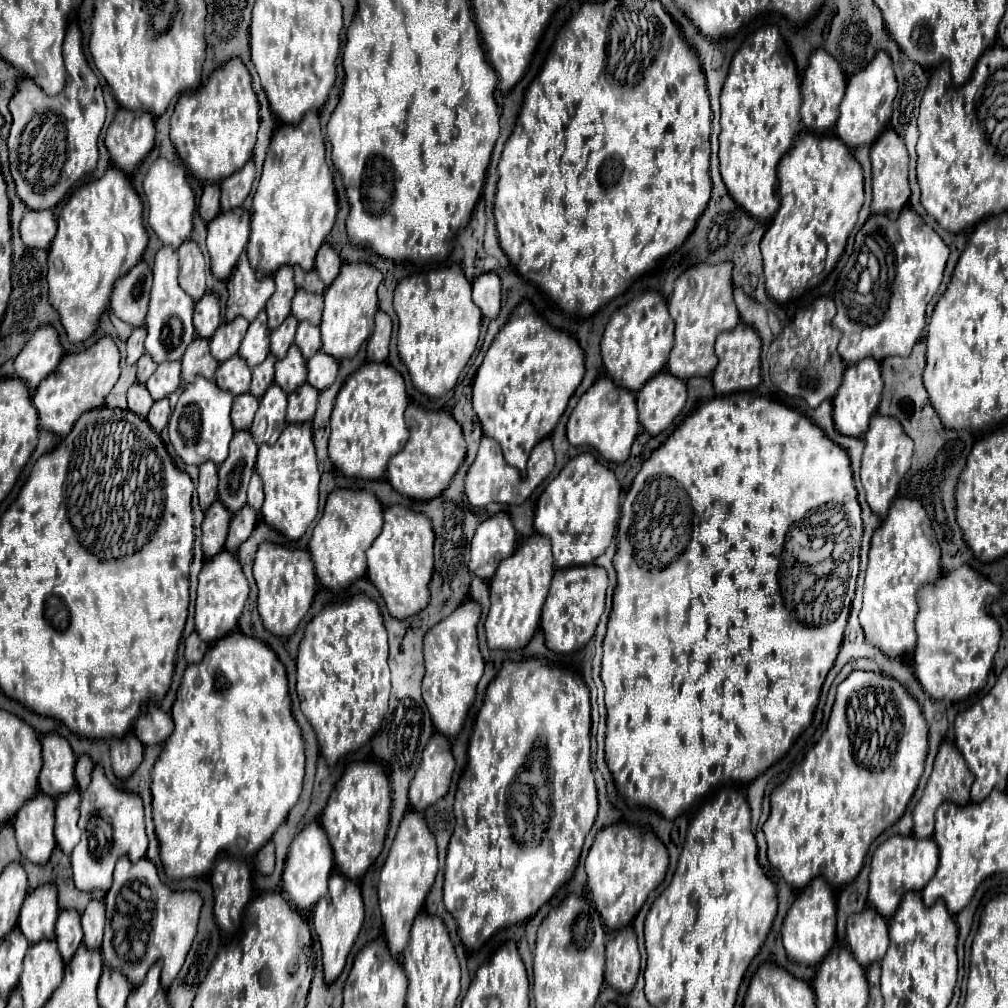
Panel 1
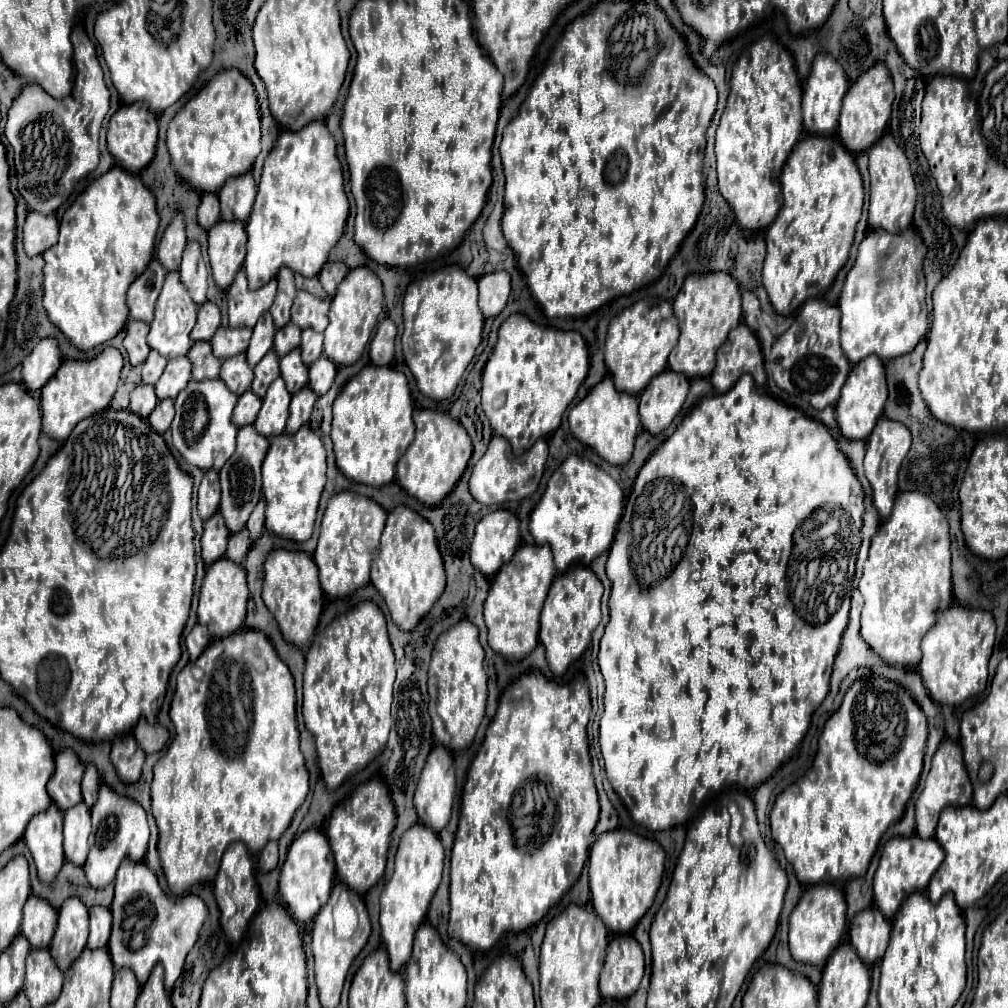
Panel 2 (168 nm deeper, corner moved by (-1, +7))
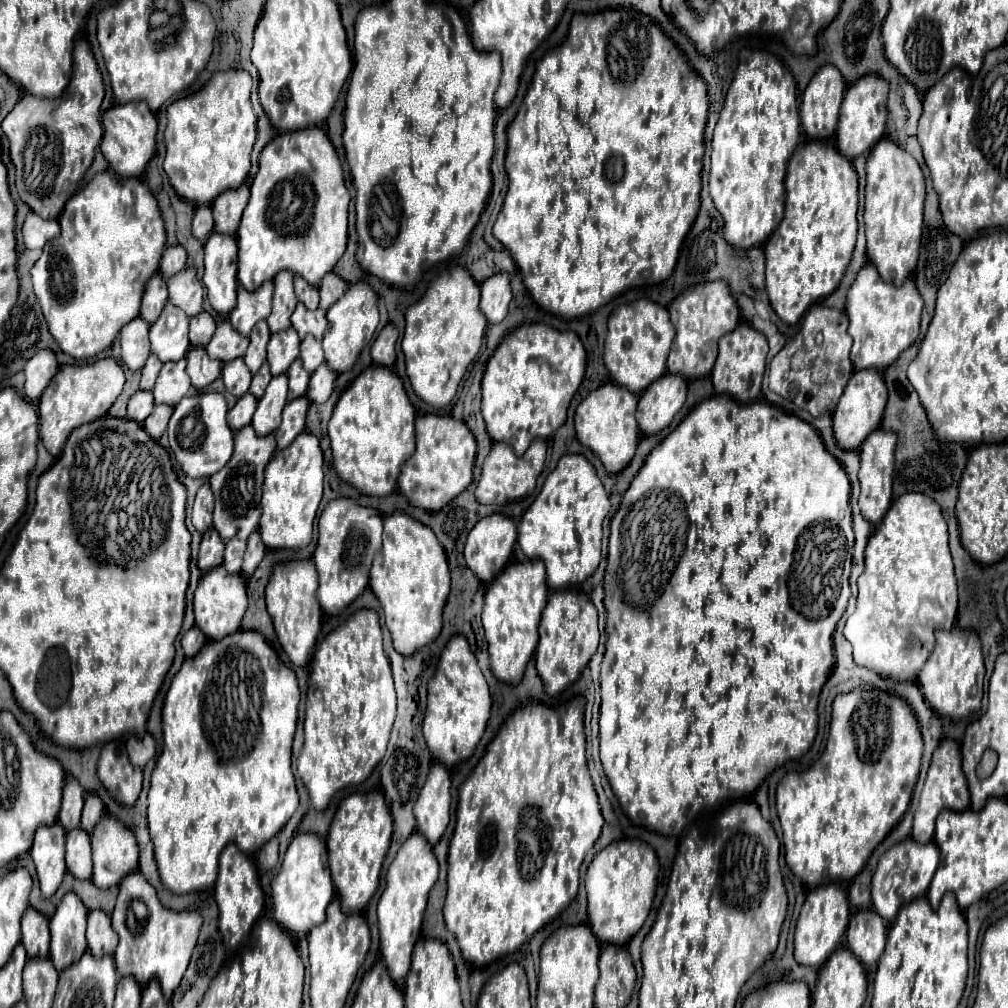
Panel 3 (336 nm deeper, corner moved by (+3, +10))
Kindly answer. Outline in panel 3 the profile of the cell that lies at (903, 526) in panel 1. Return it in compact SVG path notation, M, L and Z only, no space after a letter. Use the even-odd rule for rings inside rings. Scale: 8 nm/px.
M906 493L898 497L882 519L882 525L870 537L864 561L864 571L858 577L856 611L846 621L846 639L852 645L854 663L882 677L894 677L894 681L916 681L922 665L934 651L934 633L940 629L952 629L958 611L958 589L948 549L948 529L940 513L940 505L920 493ZM930 601L942 607L944 617L924 615L924 607L930 605Z

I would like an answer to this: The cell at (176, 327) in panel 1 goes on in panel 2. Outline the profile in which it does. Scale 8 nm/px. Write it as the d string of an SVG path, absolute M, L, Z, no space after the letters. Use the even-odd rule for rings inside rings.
M170 270L166 274L158 304L156 304L156 312L154 312L154 320L150 322L150 334L148 334L148 346L156 352L160 352L164 358L178 358L178 356L186 356L186 352L192 346L190 340L190 330L196 324L196 312L198 306L194 304L194 300L190 298L190 294L186 292L186 286L182 284L180 276L176 270Z

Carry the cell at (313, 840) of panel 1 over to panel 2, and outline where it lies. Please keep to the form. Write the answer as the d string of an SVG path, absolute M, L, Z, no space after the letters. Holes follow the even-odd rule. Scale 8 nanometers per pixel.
M310 828L300 836L296 836L284 860L280 872L280 888L278 888L288 912L296 922L306 924L318 914L318 910L326 904L330 896L330 890L334 886L334 876L336 876L336 868L334 868L334 856L330 852L328 838L316 828Z

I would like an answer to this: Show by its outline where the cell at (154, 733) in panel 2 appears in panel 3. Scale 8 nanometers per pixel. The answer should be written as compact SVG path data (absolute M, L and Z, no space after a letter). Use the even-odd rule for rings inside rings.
M146 735L144 739L136 739L136 737L128 737L126 741L126 751L128 757L132 761L132 765L138 765L140 769L144 769L144 765L154 757L156 753L156 743L152 739L152 735Z

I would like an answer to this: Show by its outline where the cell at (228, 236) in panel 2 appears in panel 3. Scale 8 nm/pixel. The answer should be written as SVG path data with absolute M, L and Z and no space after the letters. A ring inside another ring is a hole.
M212 233L206 239L204 247L206 247L206 271L202 279L208 289L208 299L216 313L228 315L236 305L236 287L238 287L236 239Z

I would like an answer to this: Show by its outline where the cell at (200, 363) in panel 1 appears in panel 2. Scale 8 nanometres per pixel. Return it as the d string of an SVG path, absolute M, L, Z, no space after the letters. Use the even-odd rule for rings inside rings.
M194 342L190 352L188 352L188 360L192 362L192 378L202 382L206 378L218 378L220 372L220 360L214 358L212 348L208 342Z

